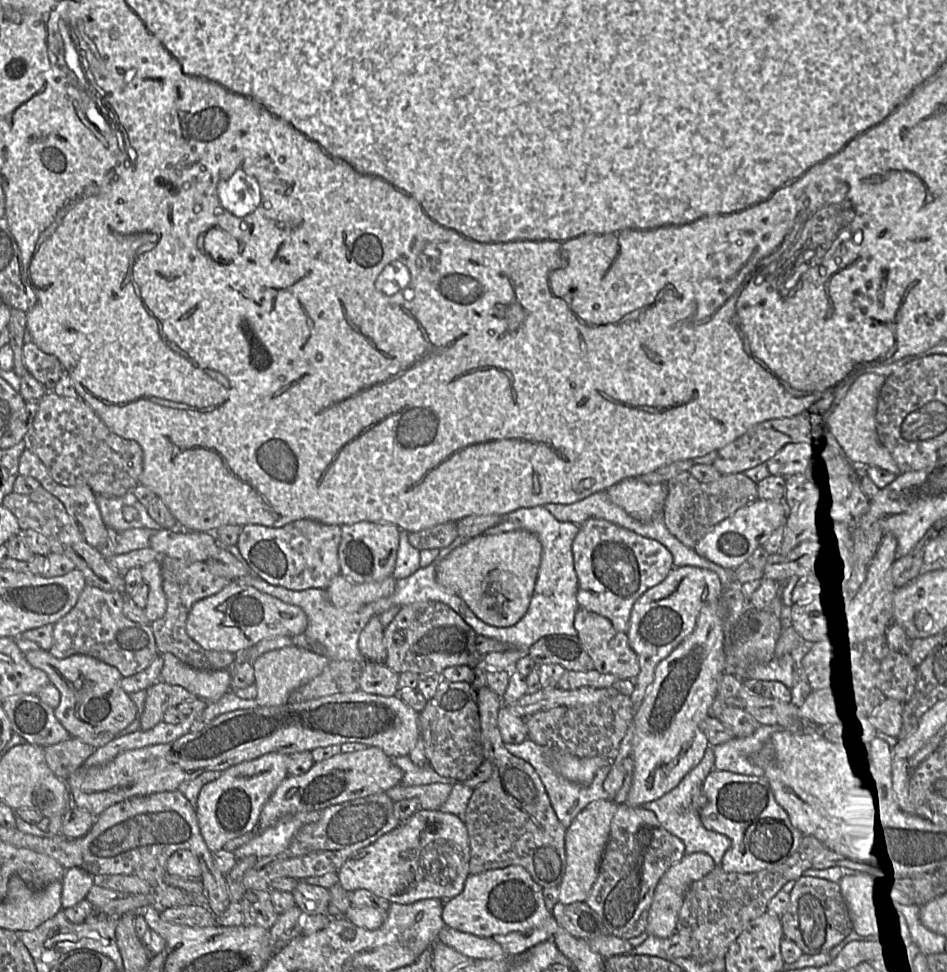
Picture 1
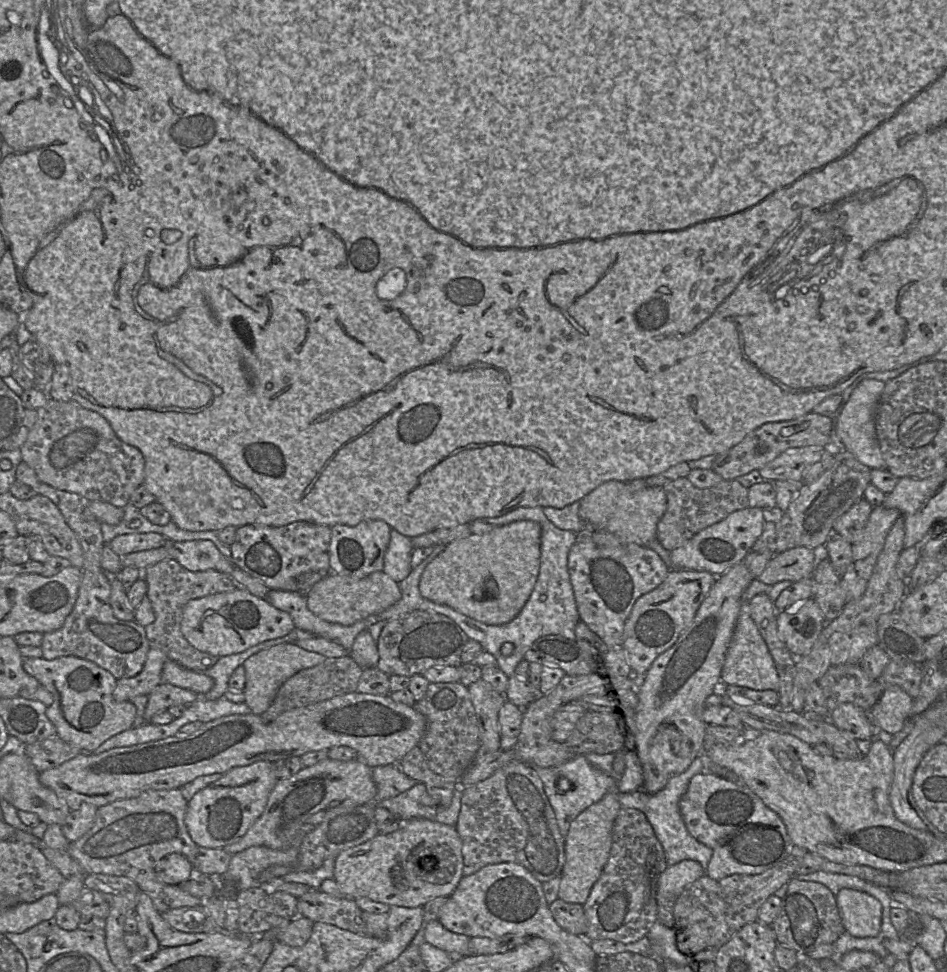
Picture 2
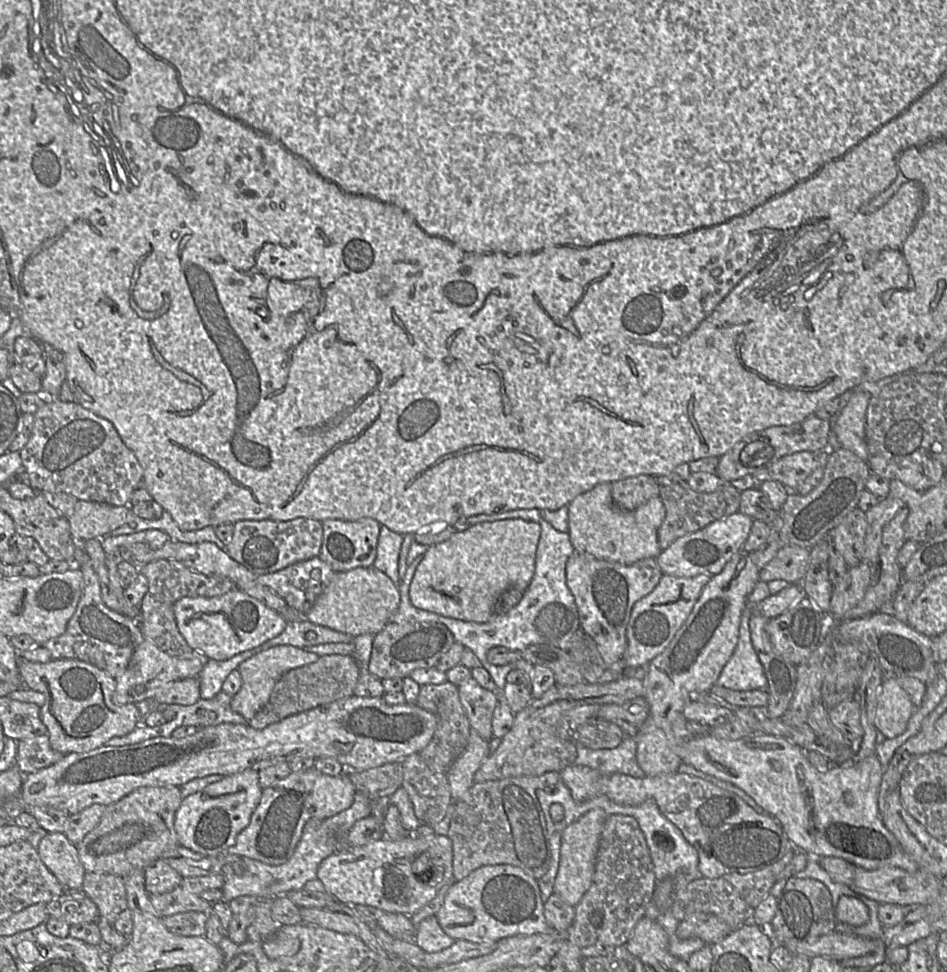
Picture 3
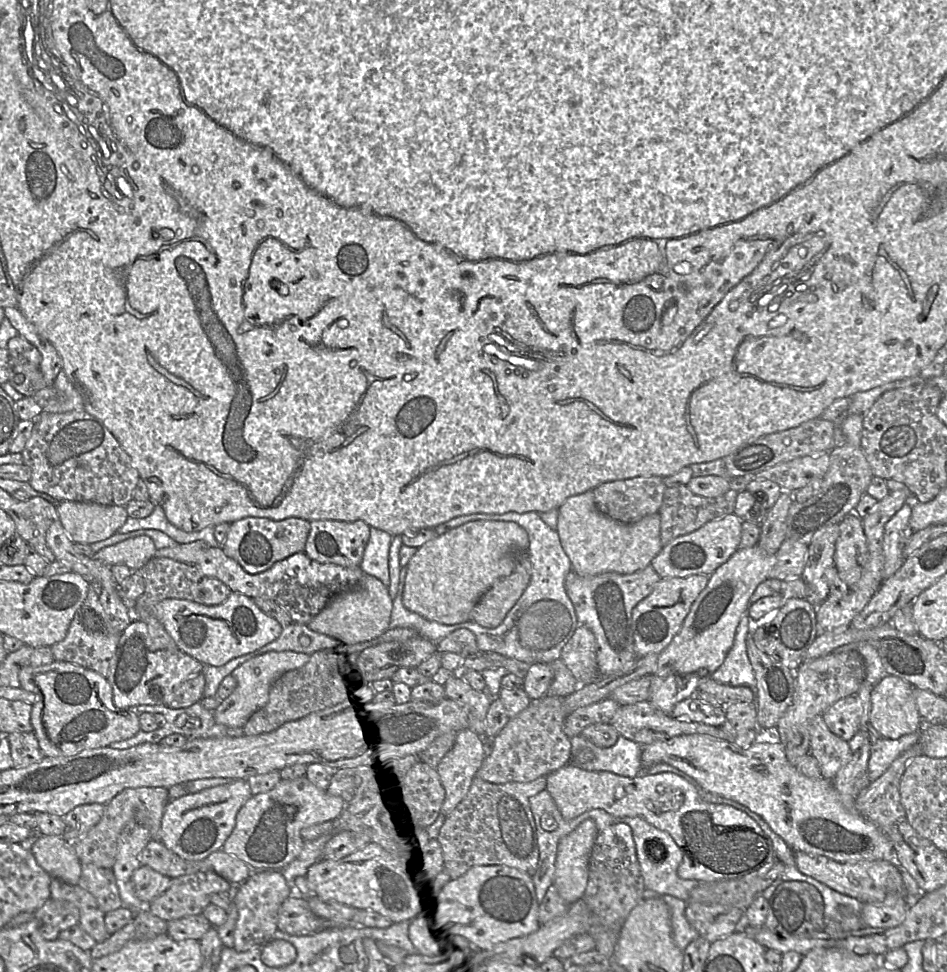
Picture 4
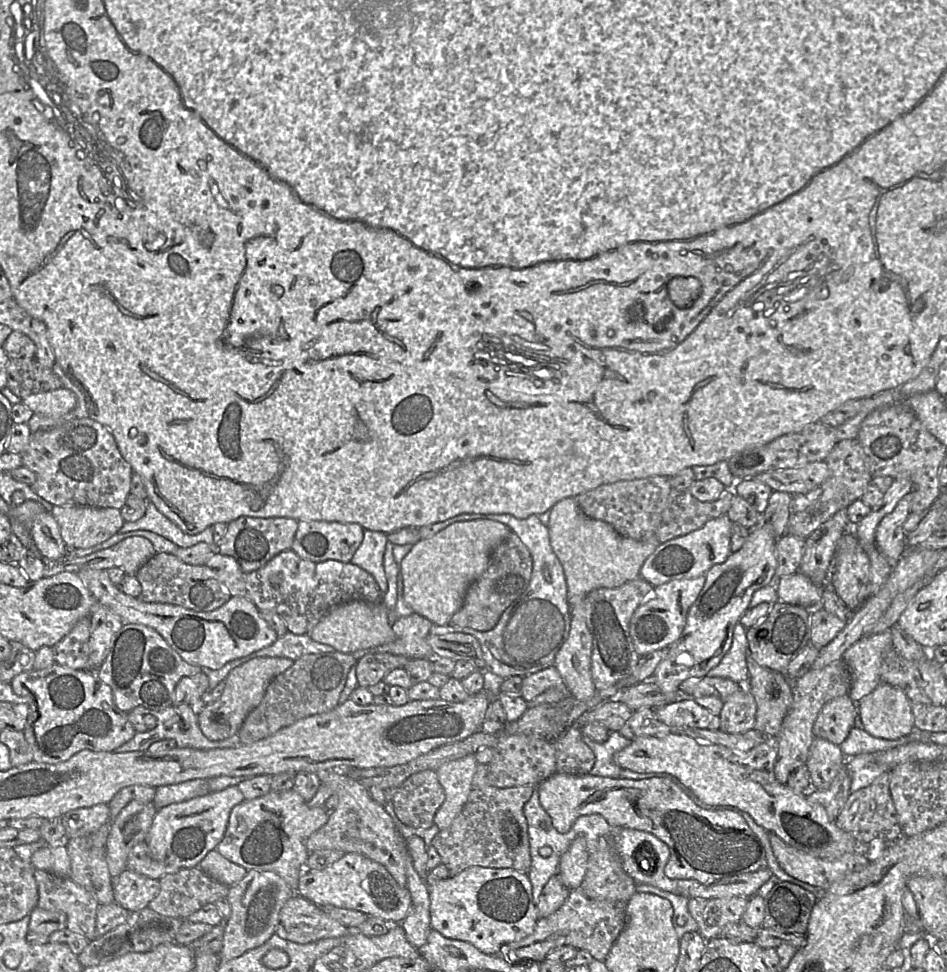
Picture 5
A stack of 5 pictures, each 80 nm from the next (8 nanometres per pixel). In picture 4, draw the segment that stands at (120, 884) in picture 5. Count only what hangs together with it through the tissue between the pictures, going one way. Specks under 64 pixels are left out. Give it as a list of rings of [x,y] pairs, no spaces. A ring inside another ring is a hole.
[[[142,865],[133,872],[132,883],[136,896],[148,908],[152,900],[169,888],[171,878],[155,871],[149,866]]]

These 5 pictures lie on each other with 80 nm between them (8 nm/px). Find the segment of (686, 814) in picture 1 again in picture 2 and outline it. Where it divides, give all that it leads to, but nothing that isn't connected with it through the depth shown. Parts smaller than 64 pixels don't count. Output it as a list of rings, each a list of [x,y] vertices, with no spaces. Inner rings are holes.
[[[702,753],[684,772],[671,778],[662,790],[654,794],[648,794],[643,790],[631,793],[619,793],[617,791],[617,800],[621,808],[634,808],[645,814],[657,839],[663,846],[668,866],[677,864],[682,860],[694,860],[706,869],[712,857],[711,848],[699,842],[688,832],[679,809],[680,800],[686,793],[691,778],[702,771],[706,771],[706,769],[707,757]]]

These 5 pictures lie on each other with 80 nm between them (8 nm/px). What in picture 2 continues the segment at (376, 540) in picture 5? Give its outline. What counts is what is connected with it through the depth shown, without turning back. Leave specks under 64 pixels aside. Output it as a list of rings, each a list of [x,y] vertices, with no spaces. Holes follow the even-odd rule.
[[[391,529],[390,534],[390,541],[385,552],[382,572],[388,574],[393,580],[399,583],[413,569],[411,555],[414,547],[408,536],[404,536],[394,529]]]

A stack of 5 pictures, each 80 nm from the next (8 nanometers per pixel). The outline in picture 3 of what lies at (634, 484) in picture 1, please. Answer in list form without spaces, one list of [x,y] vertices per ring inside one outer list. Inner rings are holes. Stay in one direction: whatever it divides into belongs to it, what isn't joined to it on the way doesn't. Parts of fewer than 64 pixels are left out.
[[[611,483],[597,484],[568,505],[569,537],[574,551],[596,559],[631,565],[645,558],[656,558],[662,551],[658,531],[665,517],[665,506],[659,496],[633,511],[618,508],[612,499]]]

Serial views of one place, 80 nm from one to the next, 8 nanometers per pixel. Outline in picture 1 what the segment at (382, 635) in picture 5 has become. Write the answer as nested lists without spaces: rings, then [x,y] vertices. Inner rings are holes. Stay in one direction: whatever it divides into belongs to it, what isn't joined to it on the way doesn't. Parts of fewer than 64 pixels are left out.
[[[343,575],[333,577],[326,591],[331,602],[346,611],[357,611],[363,605],[391,595],[396,579],[391,575],[381,580],[355,583]]]

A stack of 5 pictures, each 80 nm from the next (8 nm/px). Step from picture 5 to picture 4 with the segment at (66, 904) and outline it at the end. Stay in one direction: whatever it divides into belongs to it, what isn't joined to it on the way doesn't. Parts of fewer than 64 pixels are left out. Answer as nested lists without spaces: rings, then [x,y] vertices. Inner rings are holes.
[[[60,879],[50,882],[50,899],[66,900],[73,903],[80,913],[78,925],[96,942],[103,942],[110,933],[105,927],[105,913],[101,911],[94,896],[78,884],[72,885]]]

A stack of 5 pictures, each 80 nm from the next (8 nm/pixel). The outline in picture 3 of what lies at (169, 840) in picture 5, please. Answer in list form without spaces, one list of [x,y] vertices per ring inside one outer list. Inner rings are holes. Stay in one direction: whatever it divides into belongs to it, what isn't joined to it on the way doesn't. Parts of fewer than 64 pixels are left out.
[[[245,769],[187,796],[175,814],[174,827],[179,845],[203,855],[224,855],[235,844],[238,834],[248,826],[262,791],[259,771]]]

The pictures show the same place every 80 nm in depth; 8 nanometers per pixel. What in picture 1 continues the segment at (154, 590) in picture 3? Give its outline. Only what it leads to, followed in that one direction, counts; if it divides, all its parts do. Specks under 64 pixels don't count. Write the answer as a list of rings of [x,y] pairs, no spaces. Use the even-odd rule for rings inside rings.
[[[161,557],[162,587],[167,600],[165,614],[150,624],[157,650],[160,654],[171,653],[188,666],[201,671],[226,670],[234,662],[235,655],[229,652],[211,651],[202,648],[186,632],[186,620],[192,606],[199,600],[214,595],[231,581],[213,574],[205,562],[186,562],[173,557]]]

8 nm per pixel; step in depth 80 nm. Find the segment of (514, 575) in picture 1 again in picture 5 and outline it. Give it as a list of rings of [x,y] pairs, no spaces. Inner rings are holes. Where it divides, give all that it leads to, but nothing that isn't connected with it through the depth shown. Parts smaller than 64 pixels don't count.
[[[477,519],[455,522],[436,535],[413,544],[410,552],[403,558],[399,566],[406,604],[414,613],[427,618],[433,624],[449,625],[452,616],[461,608],[469,586],[486,570],[492,551],[510,533],[510,528],[503,523]]]

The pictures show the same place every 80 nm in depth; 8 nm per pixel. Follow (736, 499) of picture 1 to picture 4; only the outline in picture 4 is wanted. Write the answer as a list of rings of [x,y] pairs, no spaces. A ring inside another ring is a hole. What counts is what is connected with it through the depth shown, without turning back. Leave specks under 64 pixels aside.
[[[687,485],[667,487],[664,493],[660,514],[660,540],[662,546],[678,536],[691,533],[709,521],[719,519],[734,511],[738,491],[729,488],[724,494],[707,498],[692,493]]]

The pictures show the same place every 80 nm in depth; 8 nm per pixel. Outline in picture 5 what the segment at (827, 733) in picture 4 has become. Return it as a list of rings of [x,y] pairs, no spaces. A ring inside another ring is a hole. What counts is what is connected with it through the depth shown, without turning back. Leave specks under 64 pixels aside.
[[[815,737],[805,763],[810,773],[811,788],[827,789],[834,778],[845,768],[846,761],[847,757],[839,745]]]

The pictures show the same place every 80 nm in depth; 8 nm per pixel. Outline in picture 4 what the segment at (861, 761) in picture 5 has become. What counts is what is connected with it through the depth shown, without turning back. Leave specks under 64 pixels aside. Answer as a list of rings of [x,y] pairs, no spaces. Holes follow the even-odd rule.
[[[921,728],[897,739],[874,739],[867,765],[867,777],[873,782],[879,778],[892,762],[913,744],[919,742]]]

